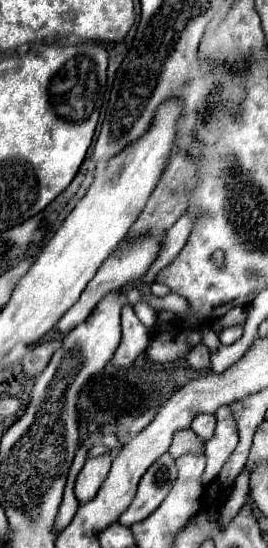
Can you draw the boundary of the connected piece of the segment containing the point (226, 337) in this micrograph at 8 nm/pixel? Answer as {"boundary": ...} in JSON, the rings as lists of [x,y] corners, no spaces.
{"boundary":[[[233,325],[233,327],[227,327],[227,329],[221,331],[219,341],[221,341],[223,345],[231,345],[231,343],[235,343],[237,339],[241,339],[241,335],[243,335],[243,325]]]}

